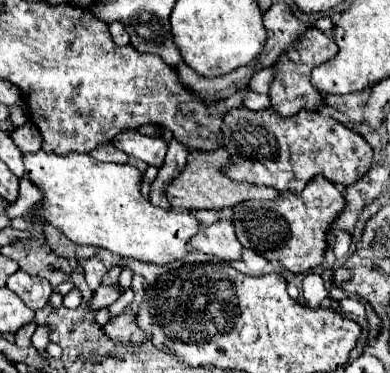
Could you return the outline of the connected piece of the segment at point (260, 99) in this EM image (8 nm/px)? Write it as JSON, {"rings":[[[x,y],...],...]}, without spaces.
{"rings":[[[251,91],[244,100],[244,106],[250,110],[259,111],[271,107],[267,94],[258,94]]]}

